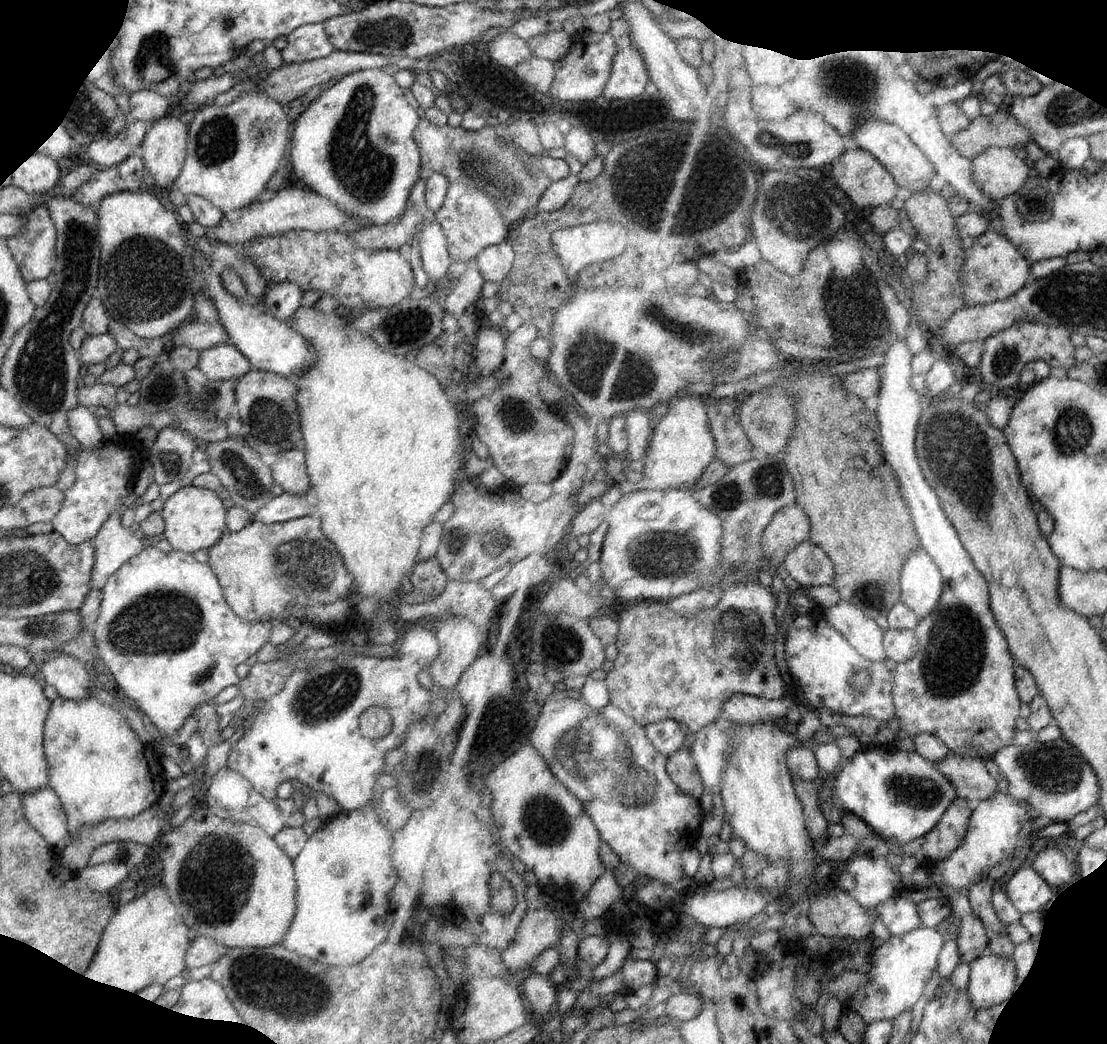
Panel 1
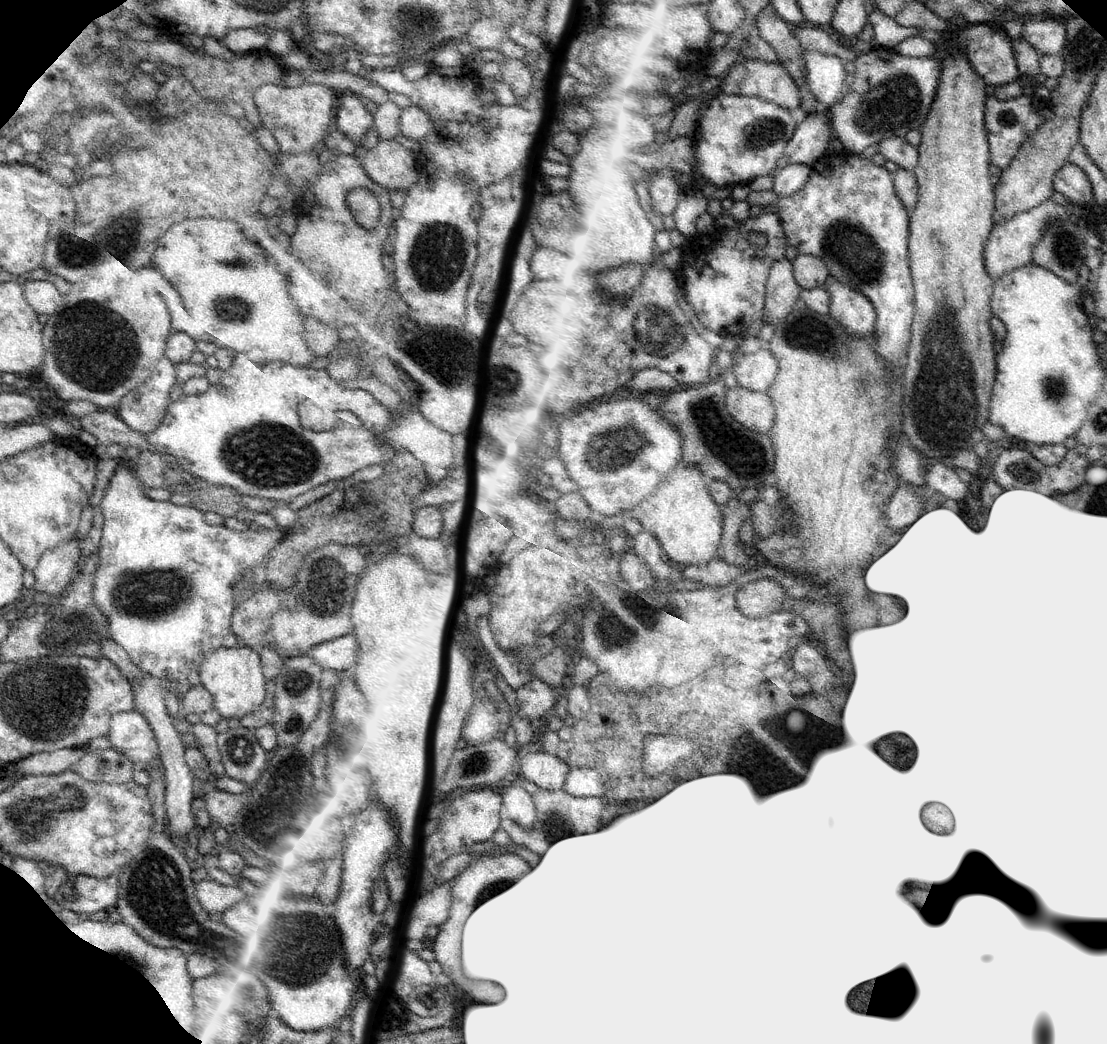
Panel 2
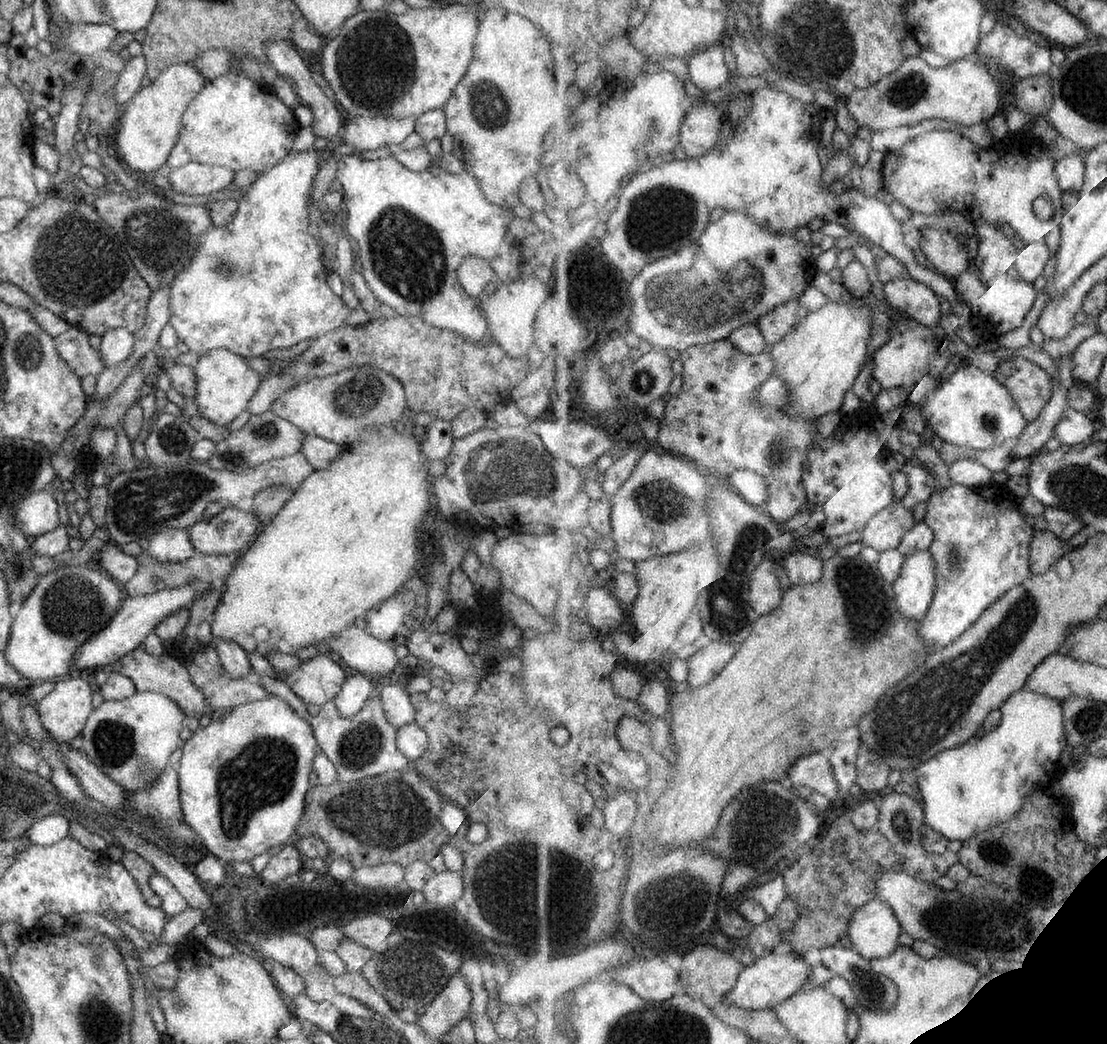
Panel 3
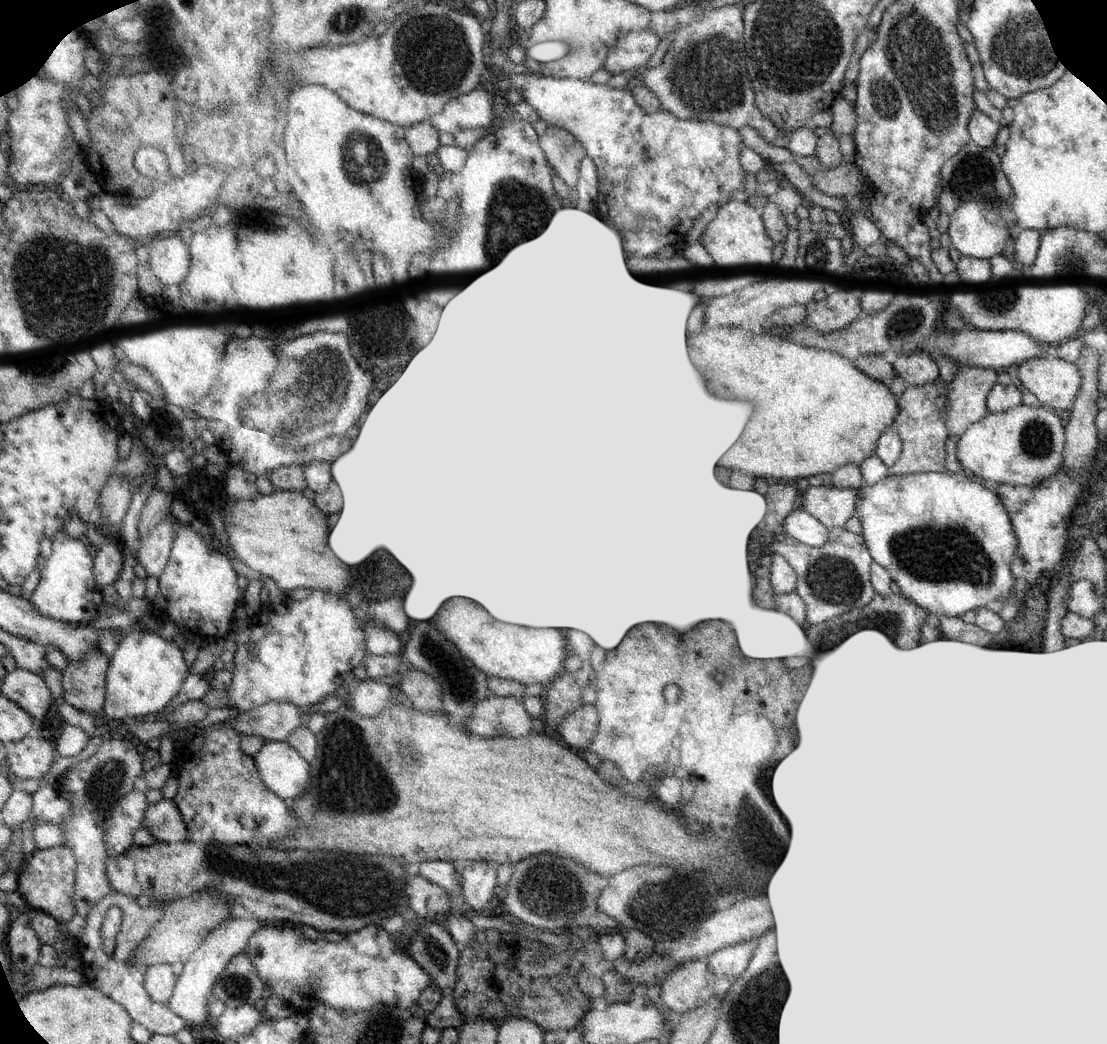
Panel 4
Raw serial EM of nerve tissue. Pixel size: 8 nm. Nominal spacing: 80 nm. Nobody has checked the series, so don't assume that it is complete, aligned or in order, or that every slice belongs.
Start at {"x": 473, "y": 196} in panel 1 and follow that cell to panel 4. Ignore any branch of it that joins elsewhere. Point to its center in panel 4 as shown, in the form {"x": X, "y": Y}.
{"x": 834, "y": 578}

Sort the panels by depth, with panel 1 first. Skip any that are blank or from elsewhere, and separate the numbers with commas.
1, 2, 3, 4

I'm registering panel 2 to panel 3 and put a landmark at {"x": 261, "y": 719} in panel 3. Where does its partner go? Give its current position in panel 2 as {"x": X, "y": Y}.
{"x": 467, "y": 880}

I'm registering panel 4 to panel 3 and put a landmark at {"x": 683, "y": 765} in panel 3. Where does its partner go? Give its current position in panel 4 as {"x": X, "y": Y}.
{"x": 586, "y": 792}

